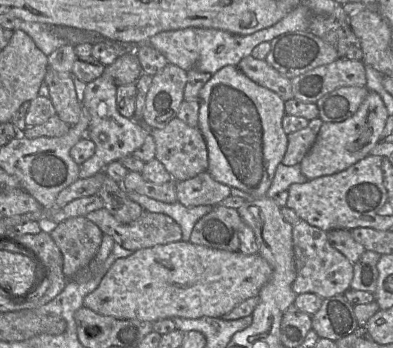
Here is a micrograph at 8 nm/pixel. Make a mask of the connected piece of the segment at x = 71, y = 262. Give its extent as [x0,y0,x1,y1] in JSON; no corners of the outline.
[50,216,103,279]

